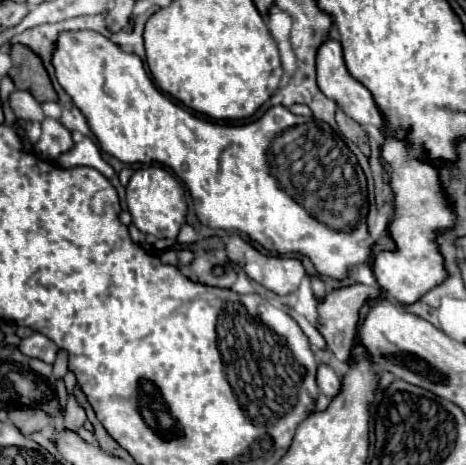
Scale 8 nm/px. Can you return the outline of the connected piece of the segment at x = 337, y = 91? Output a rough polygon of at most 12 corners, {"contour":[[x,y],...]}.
{"contour":[[332,38],[316,52],[316,82],[350,118],[376,126],[382,118],[370,90],[350,76]]}

